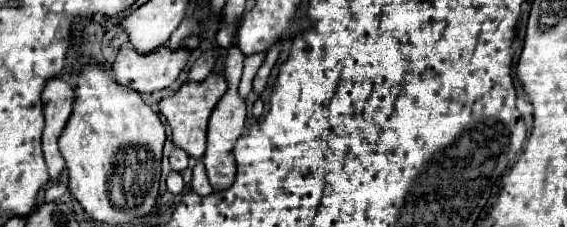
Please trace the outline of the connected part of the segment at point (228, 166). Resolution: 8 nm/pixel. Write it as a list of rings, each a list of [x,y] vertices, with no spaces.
[[[230,46],[228,54],[226,54],[226,62],[224,62],[224,76],[226,76],[226,82],[228,82],[228,90],[220,98],[220,102],[216,104],[216,108],[214,108],[212,116],[210,116],[210,122],[208,122],[208,148],[206,148],[206,154],[204,154],[206,172],[208,172],[208,178],[210,178],[210,184],[212,184],[214,190],[230,188],[232,182],[234,182],[234,174],[236,174],[236,162],[234,162],[234,156],[232,156],[232,148],[234,148],[236,140],[242,136],[244,122],[246,122],[246,104],[238,96],[242,64],[244,64],[244,54],[238,50],[238,46]]]

